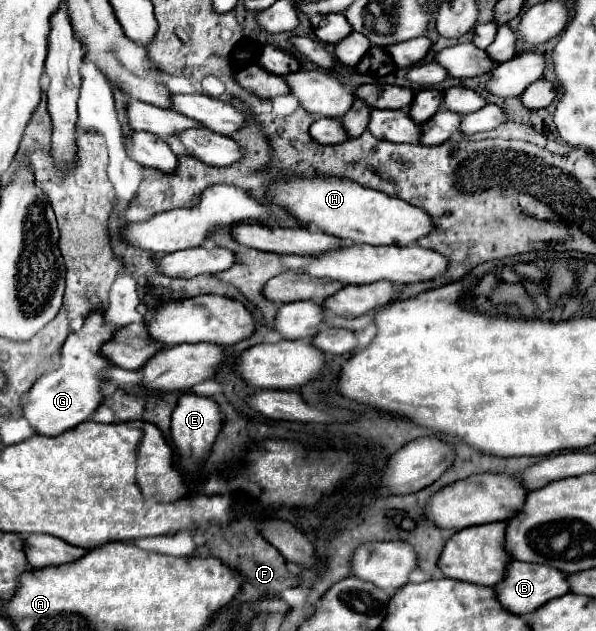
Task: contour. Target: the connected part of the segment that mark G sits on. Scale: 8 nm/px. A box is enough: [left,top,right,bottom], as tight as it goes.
[23,312,115,436]

